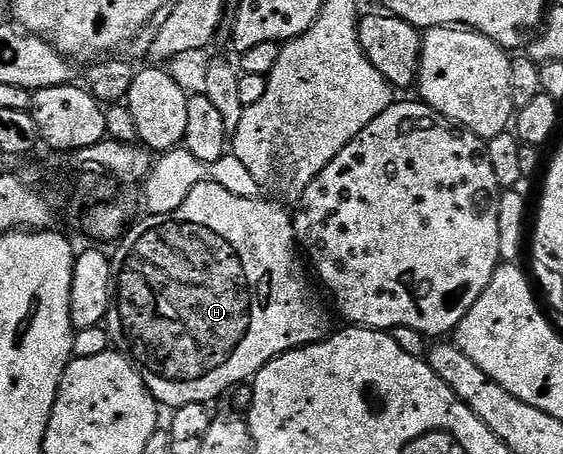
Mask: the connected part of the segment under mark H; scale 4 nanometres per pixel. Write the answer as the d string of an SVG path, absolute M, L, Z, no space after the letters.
M205 180L192 189L190 196L186 196L186 200L174 212L148 214L136 227L133 225L119 239L118 245L115 247L115 249L117 248L116 254L111 255L114 293L112 307L108 309L106 329L112 338L113 347L136 367L146 388L156 397L156 401L161 407L175 408L199 402L212 404L215 398L222 397L231 386L236 386L239 382L244 381L247 383L255 378L257 372L270 360L291 350L297 350L315 342L323 342L333 329L332 318L328 315L327 308L320 303L320 298L316 295L316 290L312 287L312 282L308 279L303 264L300 263L302 254L298 249L293 215L289 211L287 214L278 203L267 202L266 198L264 196L259 198L234 196L219 182Z

